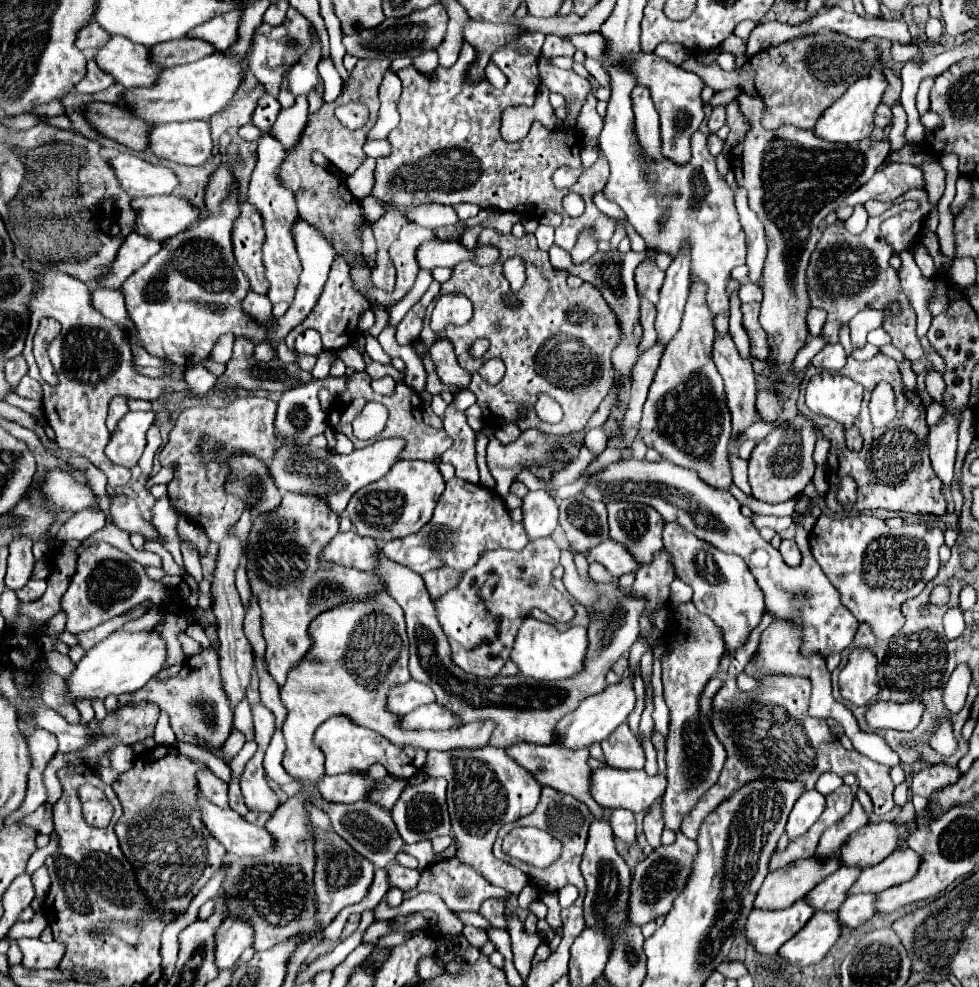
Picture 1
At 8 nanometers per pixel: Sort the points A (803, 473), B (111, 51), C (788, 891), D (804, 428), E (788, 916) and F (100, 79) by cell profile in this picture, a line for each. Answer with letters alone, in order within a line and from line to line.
A D
B
C
E
F

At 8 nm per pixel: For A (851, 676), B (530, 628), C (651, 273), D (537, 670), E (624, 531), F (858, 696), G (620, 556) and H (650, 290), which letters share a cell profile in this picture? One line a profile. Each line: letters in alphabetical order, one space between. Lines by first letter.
A F
B D
C H
E
G

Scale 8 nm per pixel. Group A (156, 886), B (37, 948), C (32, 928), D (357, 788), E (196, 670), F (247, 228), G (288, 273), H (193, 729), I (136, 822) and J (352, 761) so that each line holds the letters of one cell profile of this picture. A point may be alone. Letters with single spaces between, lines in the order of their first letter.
A I
B
C
D
E H
F
G
J

